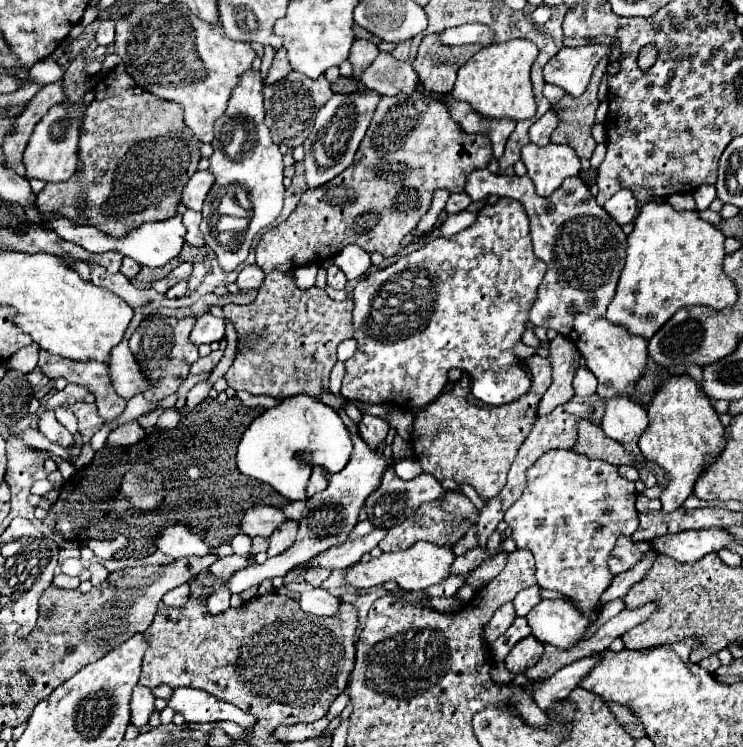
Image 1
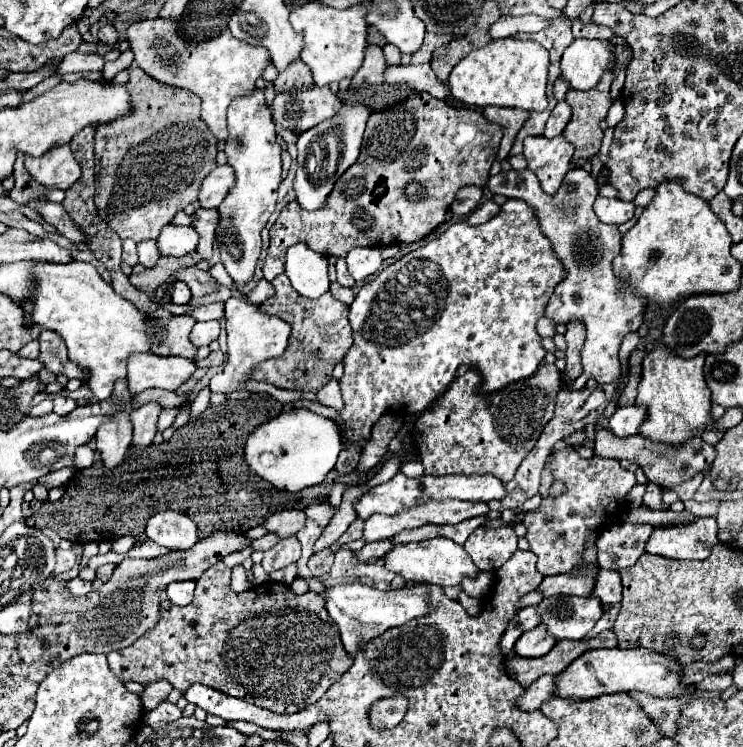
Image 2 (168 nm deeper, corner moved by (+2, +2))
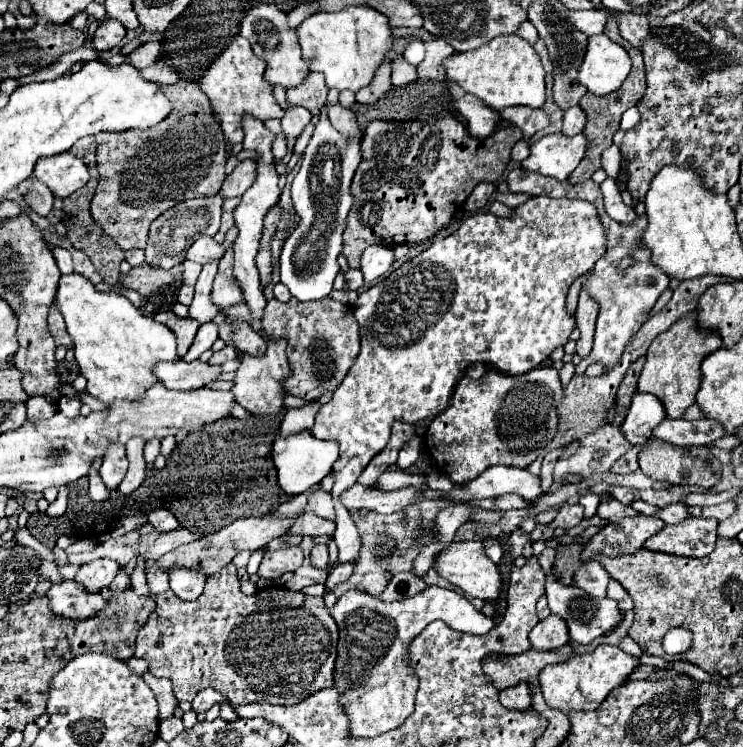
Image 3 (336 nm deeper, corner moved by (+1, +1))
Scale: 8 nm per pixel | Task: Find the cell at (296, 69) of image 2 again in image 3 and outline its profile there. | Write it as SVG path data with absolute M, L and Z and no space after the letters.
M310 73L308 81L288 91L288 103L306 107L312 115L316 115L326 105L326 95L328 95L328 87L324 83L324 75Z

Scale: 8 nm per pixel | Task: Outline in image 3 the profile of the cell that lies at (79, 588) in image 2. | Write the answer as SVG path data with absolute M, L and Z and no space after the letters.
M64 581L60 585L52 585L46 593L50 599L50 611L58 617L66 619L90 619L96 617L98 611L106 607L106 599L100 593L88 595L78 587L76 581Z

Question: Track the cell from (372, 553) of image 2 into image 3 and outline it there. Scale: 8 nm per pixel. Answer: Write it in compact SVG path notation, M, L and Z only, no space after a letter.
M338 563L334 567L334 571L330 571L330 575L326 579L326 593L330 593L336 585L348 581L348 577L352 575L352 571L354 571L354 563Z

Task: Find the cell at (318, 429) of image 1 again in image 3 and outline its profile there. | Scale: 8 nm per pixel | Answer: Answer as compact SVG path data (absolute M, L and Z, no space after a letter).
M304 431L300 435L292 437L278 437L272 445L272 459L278 469L278 485L288 495L300 495L310 491L314 485L318 485L330 471L338 457L336 443L332 441L320 441L310 435L310 431Z

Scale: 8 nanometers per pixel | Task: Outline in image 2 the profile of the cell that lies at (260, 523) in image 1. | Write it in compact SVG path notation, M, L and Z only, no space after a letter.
M281 510L281 512L275 512L271 514L267 520L265 520L265 528L267 532L273 532L277 534L279 538L285 538L285 536L291 536L295 534L303 522L305 522L305 512L301 510Z

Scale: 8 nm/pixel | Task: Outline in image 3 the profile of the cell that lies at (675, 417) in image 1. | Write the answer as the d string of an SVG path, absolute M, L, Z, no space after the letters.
M688 313L688 315L680 317L680 321L676 321L668 331L660 333L652 341L652 345L646 353L644 369L638 379L638 391L656 395L662 401L662 405L666 407L668 417L680 419L684 415L684 411L690 405L694 405L694 401L696 401L696 393L698 393L698 387L702 381L700 363L704 361L704 357L708 357L710 353L714 353L720 347L722 347L722 337L714 331L704 331L698 325L696 313Z

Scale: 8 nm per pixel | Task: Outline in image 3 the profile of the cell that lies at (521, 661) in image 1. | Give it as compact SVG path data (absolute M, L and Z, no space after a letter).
M550 615L530 631L530 643L538 651L550 651L556 647L562 647L570 641L566 621L562 621L558 615Z

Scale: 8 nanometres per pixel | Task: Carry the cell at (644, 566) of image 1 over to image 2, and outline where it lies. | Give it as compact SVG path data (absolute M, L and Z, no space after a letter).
M601 570L597 574L597 582L595 582L595 588L591 590L590 597L599 598L601 604L605 604L605 606L621 602L621 576L619 576L619 572Z

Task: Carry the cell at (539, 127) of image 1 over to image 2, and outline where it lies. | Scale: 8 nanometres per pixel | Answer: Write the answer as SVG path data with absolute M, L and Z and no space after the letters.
M559 102L559 104L553 108L553 112L551 112L551 116L549 116L547 124L545 124L543 138L555 138L555 136L559 136L559 134L563 132L563 128L567 126L569 118L571 118L571 108L569 108L569 104L567 104L567 102Z

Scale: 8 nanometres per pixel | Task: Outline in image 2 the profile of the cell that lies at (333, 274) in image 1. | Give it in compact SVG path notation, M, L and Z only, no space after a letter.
M339 258L335 266L337 266L337 282L339 282L341 286L349 286L349 288L351 288L351 286L355 284L355 280L349 276L347 266L345 266L345 260L343 260L343 258Z

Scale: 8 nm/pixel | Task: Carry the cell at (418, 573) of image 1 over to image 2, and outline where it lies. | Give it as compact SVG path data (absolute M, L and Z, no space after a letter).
M441 536L431 540L411 542L411 544L397 544L391 552L383 556L383 560L389 572L401 574L405 580L419 580L419 582L437 584L437 586L459 586L459 582L465 576L475 576L479 572L463 546Z

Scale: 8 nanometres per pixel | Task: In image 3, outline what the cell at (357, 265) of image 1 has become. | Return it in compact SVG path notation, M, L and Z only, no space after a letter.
M370 245L362 253L360 271L364 273L364 279L370 283L370 281L380 279L390 269L392 263L394 263L394 249L392 247Z

